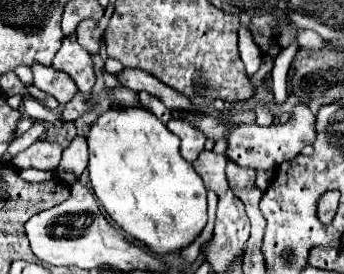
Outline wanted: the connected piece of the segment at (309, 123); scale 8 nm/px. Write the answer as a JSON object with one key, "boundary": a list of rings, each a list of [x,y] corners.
{"boundary":[[[297,105],[291,111],[291,118],[285,125],[269,125],[269,127],[259,127],[259,125],[237,125],[229,129],[229,149],[227,149],[227,159],[237,161],[237,165],[247,167],[247,169],[275,169],[281,165],[281,161],[293,159],[305,145],[313,143],[313,125],[315,125],[315,115],[309,111],[305,105]]]}

